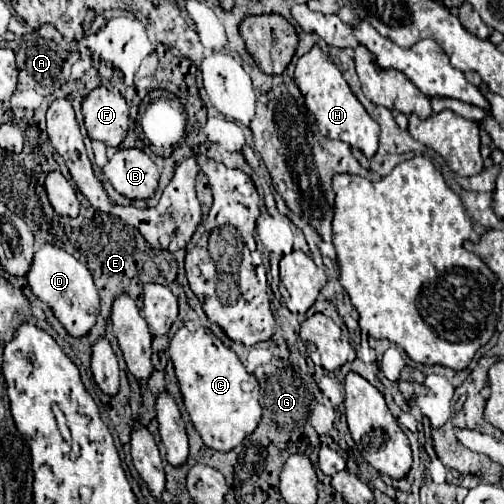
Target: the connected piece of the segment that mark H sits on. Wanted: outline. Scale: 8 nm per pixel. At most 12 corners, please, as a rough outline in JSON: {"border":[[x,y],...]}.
{"border":[[315,45],[297,61],[295,83],[325,137],[361,149],[379,123]]}

